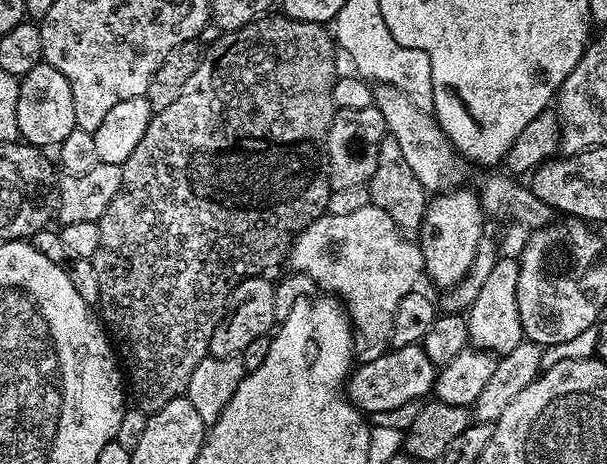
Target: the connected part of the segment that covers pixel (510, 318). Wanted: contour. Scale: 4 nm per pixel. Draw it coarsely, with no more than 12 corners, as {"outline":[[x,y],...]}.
{"outline":[[501,255],[466,310],[468,339],[502,357],[525,343],[519,259]]}

